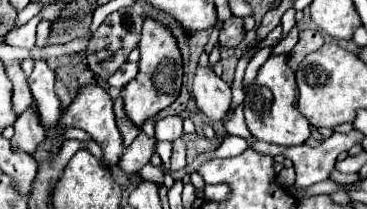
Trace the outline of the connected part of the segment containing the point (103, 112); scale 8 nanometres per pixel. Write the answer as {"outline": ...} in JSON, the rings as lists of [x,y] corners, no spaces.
{"outline":[[[84,86],[80,90],[80,94],[72,100],[72,104],[62,112],[62,118],[60,118],[60,124],[62,126],[72,126],[72,128],[82,128],[86,130],[98,144],[100,148],[104,150],[104,166],[114,166],[120,162],[120,156],[124,152],[124,144],[122,144],[122,134],[120,130],[116,128],[116,122],[114,122],[114,112],[112,112],[112,100],[108,96],[108,92],[100,86]]]}

